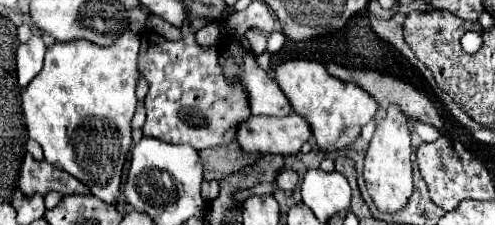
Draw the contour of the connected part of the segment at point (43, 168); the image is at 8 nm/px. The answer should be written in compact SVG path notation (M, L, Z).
M25 155L21 173L19 173L19 187L25 195L33 193L49 193L59 191L61 195L73 195L73 193L89 193L85 185L81 185L75 177L69 173L49 165L47 161L33 161L33 155Z

